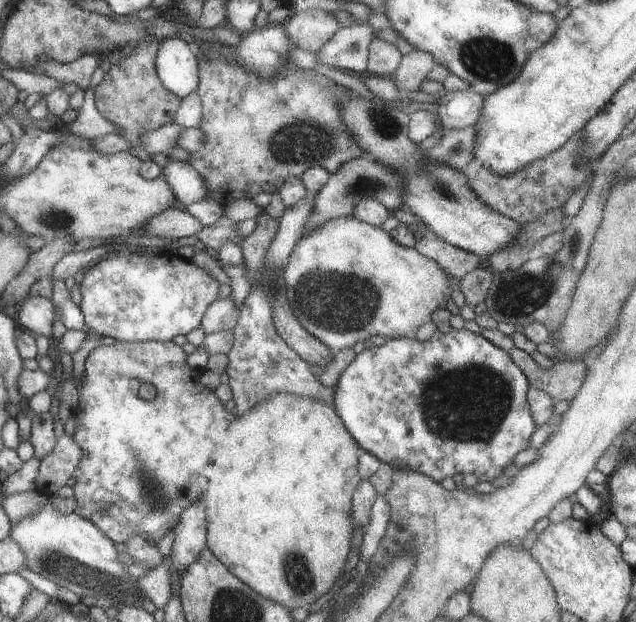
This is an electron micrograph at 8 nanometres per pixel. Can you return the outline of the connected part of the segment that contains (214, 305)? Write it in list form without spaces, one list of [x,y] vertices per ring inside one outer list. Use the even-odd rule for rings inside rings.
[[[230,294],[225,297],[218,296],[209,303],[198,326],[206,334],[216,331],[231,331],[237,321],[239,308],[231,299]]]

